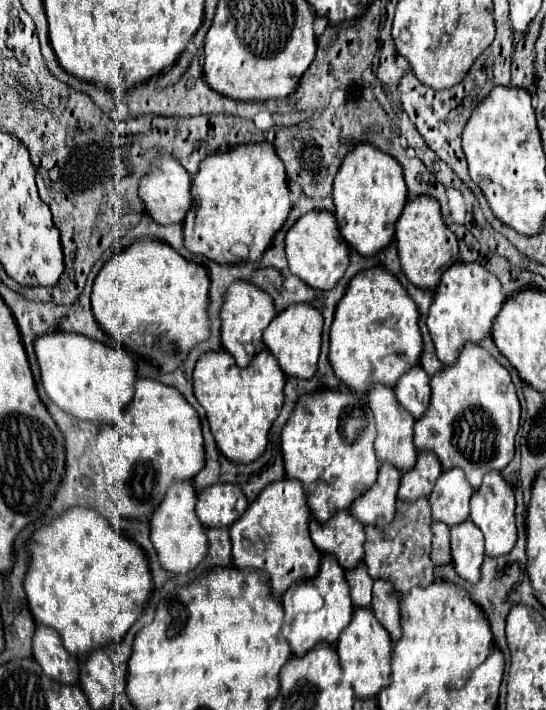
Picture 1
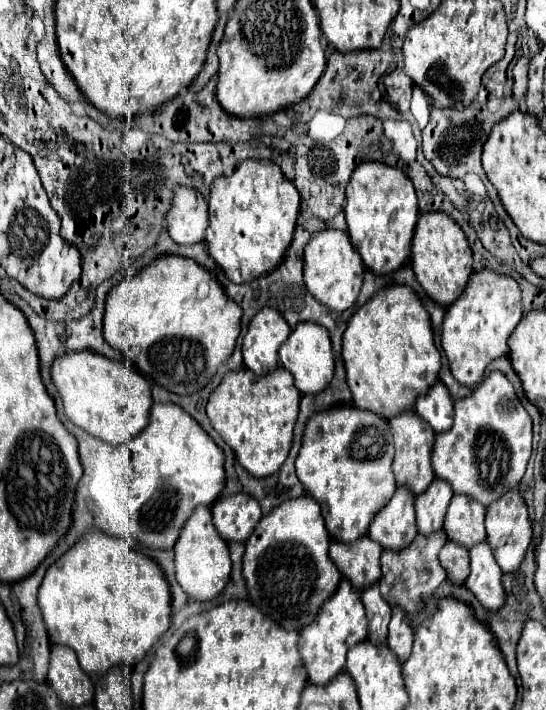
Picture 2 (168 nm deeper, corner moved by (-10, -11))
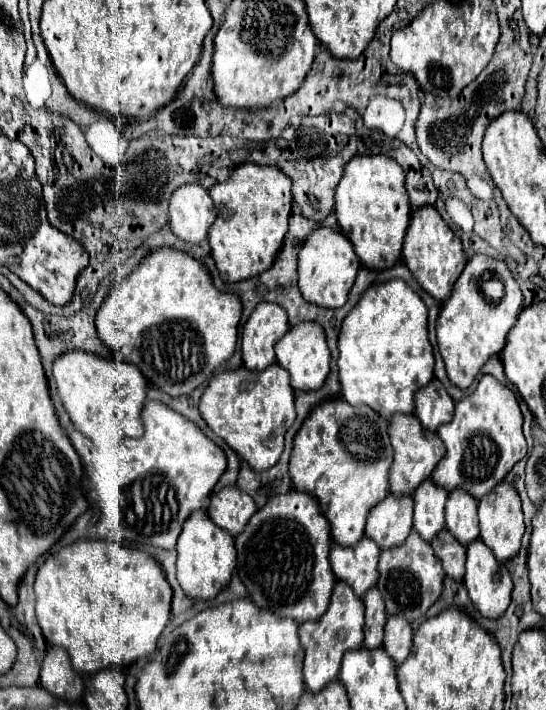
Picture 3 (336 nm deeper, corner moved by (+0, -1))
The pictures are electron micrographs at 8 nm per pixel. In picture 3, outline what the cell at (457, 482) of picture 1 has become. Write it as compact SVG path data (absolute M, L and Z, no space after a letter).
M454 489L446 501L446 529L462 543L468 545L470 541L478 539L478 501L462 489Z

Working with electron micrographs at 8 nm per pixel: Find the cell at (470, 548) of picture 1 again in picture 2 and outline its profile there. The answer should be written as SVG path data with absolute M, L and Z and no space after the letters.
M484 541L484 543L478 543L476 547L470 549L470 577L466 579L466 587L474 593L474 597L490 611L498 611L504 603L506 603L506 591L504 591L504 585L502 585L502 569L500 565L496 563L494 555L492 555L492 549L490 545Z

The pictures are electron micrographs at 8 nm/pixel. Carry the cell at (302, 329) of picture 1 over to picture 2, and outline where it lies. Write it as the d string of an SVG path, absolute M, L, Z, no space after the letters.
M300 323L288 337L288 343L280 347L280 363L294 375L294 383L304 395L322 393L334 377L334 355L328 331L316 323Z

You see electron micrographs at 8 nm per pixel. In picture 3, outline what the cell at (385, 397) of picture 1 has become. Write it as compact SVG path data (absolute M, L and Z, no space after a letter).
M398 415L390 419L390 443L394 449L394 461L390 465L390 491L394 495L412 495L414 489L430 477L434 465L442 459L444 455L444 445L442 441L436 437L436 433L430 433L426 429L422 429L422 423L414 417L414 415Z

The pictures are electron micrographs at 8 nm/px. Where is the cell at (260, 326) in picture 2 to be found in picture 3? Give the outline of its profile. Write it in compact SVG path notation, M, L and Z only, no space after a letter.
M258 303L242 329L242 361L250 371L262 371L276 361L274 343L288 331L288 317L280 305Z

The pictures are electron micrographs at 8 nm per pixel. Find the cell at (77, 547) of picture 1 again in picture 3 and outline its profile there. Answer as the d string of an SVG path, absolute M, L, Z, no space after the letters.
M78 539L50 555L38 569L34 591L36 617L42 635L50 645L58 645L68 651L74 671L78 673L96 673L110 665L130 665L136 659L150 655L170 619L172 589L162 567L144 551L120 547L104 539Z

